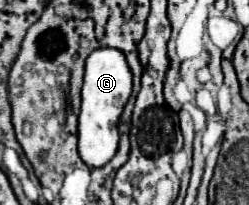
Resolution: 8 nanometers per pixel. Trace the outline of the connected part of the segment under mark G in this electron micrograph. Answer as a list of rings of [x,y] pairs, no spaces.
[[[99,47],[85,63],[85,83],[83,83],[83,103],[79,113],[79,155],[89,167],[103,167],[111,161],[117,151],[117,123],[123,107],[133,91],[133,73],[127,65],[127,57],[121,49]]]

